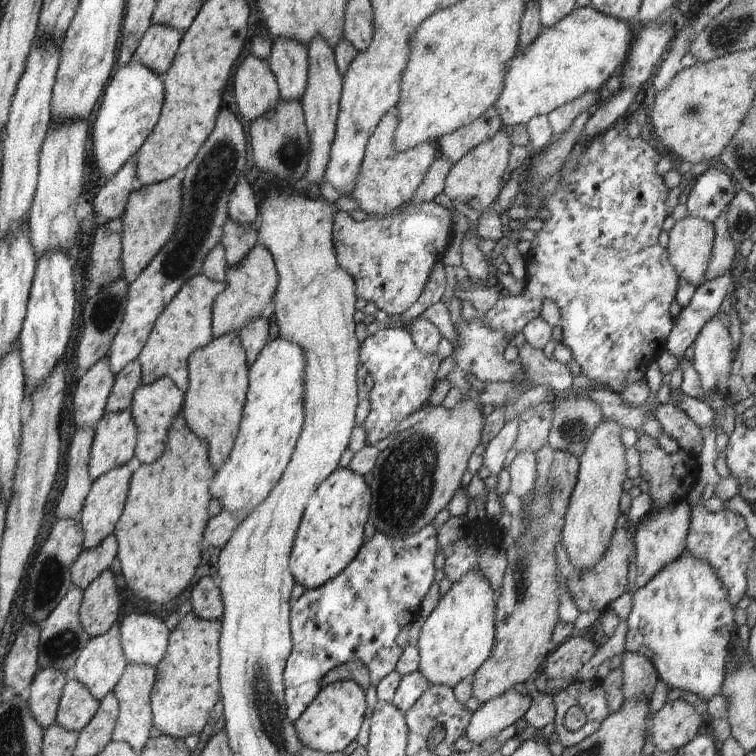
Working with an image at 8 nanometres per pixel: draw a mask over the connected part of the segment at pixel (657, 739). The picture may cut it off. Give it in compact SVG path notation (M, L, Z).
M686 699L666 702L650 724L654 748L665 753L689 744L704 725L701 713Z

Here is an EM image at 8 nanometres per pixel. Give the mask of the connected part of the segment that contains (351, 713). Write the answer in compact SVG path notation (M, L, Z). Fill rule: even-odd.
M354 680L336 681L323 686L312 699L308 708L293 724L302 745L325 753L344 752L356 736L364 718L366 707L364 689Z

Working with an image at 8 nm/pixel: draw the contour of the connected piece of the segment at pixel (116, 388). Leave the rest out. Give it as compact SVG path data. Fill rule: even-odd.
M138 359L127 364L116 376L107 400L106 412L115 413L131 406L133 392L141 385L141 364Z

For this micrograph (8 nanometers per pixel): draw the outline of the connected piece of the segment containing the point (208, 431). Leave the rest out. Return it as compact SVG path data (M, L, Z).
M230 331L222 336L212 339L210 344L204 348L196 349L188 357L187 373L189 378L188 390L184 393L184 402L181 414L193 433L209 442L209 461L214 470L218 470L234 446L238 431L239 422L242 418L245 398L248 392L248 371L247 358L242 346L239 333Z

